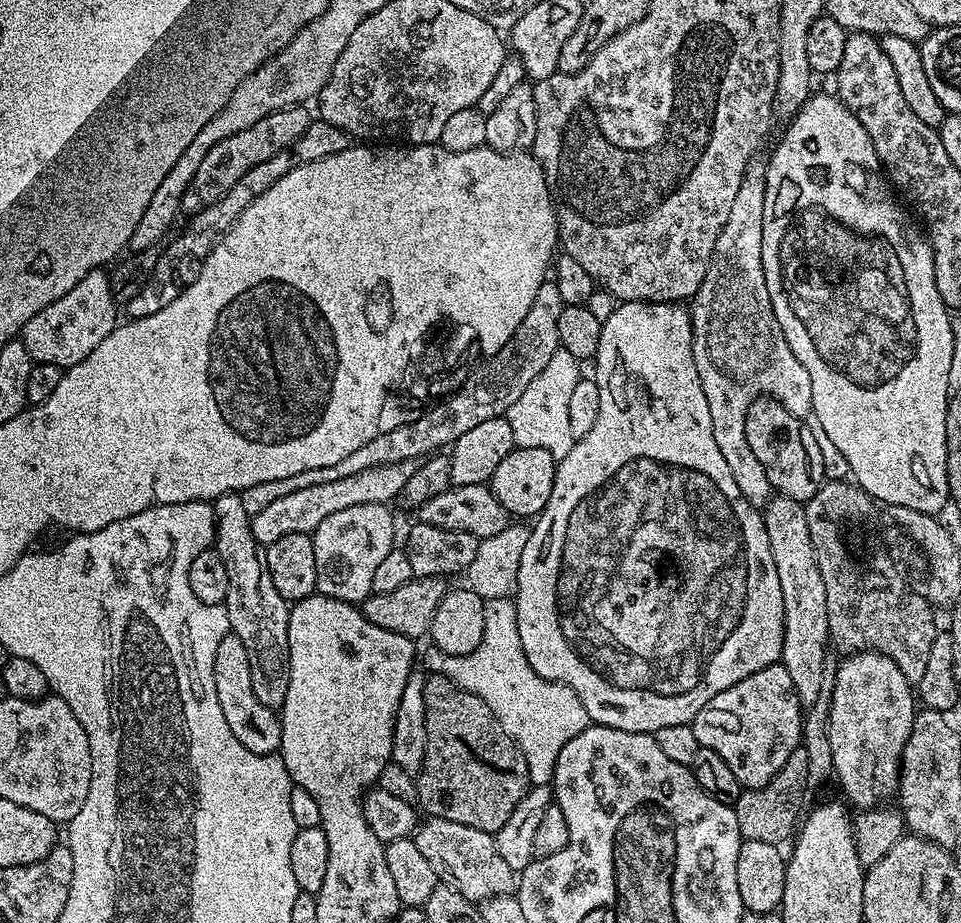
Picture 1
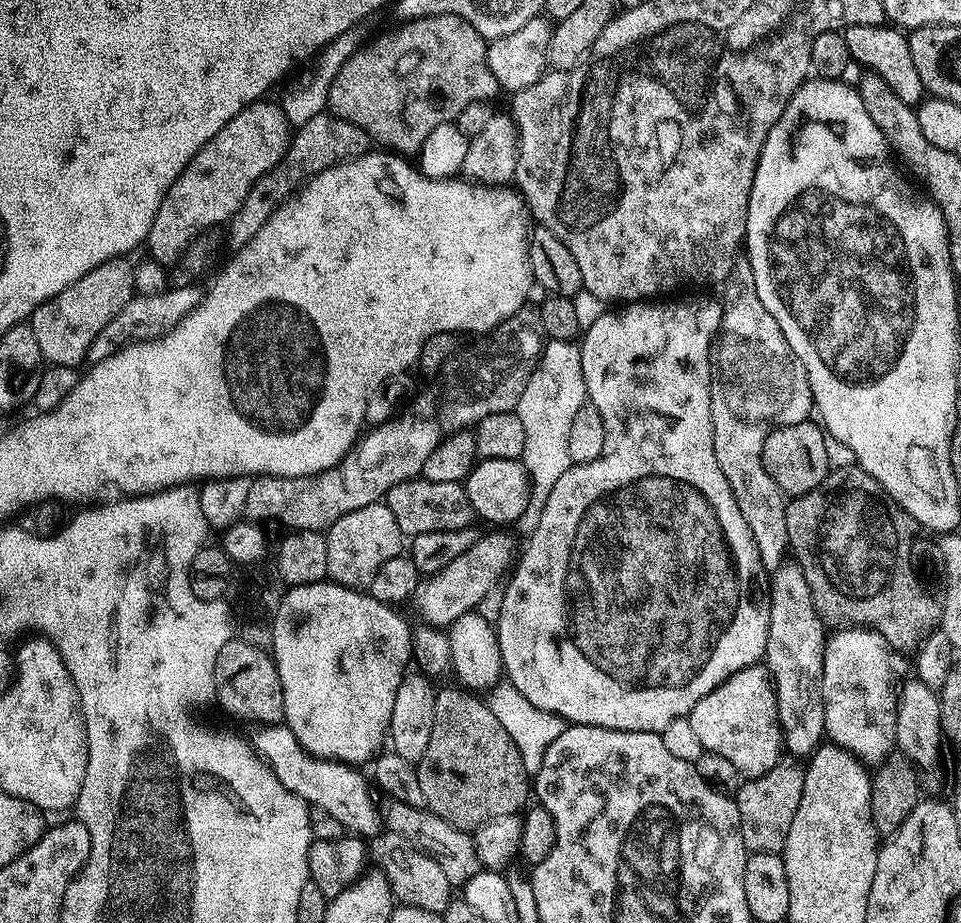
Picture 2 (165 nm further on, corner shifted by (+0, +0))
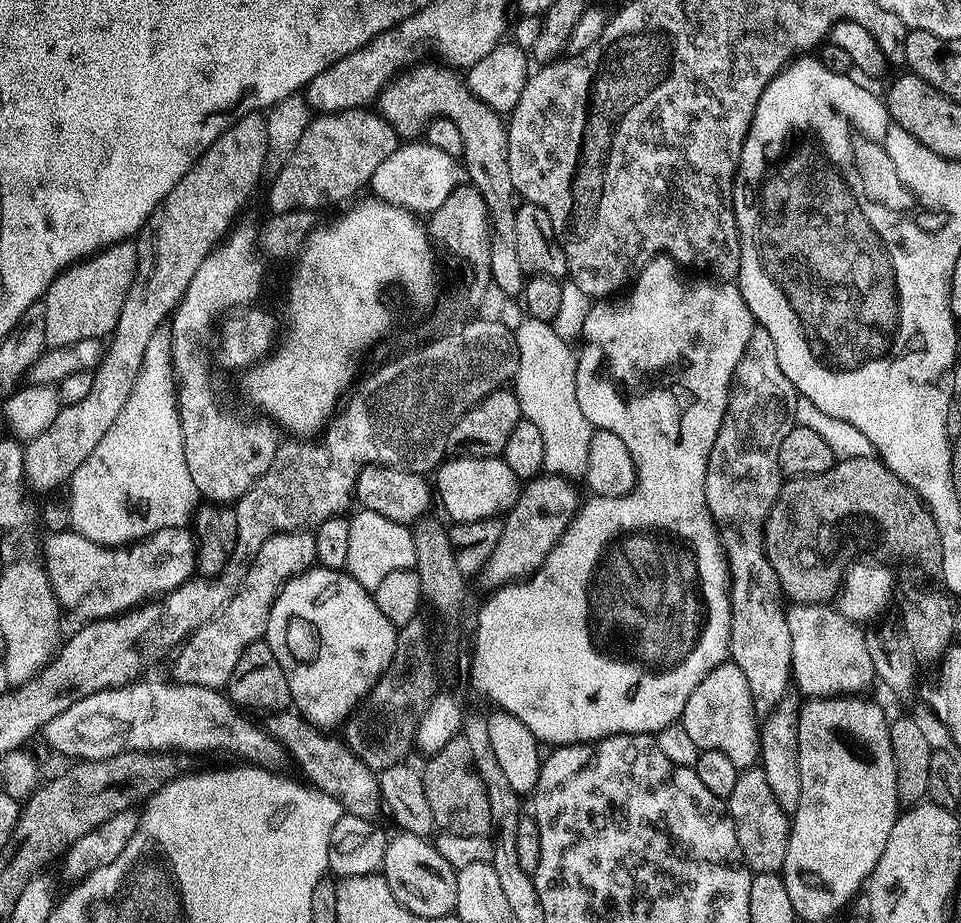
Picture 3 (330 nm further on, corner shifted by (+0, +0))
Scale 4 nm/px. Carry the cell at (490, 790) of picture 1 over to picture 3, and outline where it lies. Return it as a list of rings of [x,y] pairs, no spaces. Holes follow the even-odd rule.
[[[462,738],[451,740],[442,750],[438,750],[433,756],[427,757],[423,765],[422,775],[426,798],[430,801],[430,814],[434,814],[436,828],[450,834],[474,834],[486,836],[493,831],[492,819],[490,818],[490,802],[484,789],[482,778],[476,773],[476,767],[470,754],[470,746]]]

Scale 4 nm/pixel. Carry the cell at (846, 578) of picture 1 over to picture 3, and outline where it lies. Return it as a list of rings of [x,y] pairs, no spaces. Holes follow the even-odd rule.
[[[870,455],[866,458],[850,458],[849,460],[837,459],[830,470],[826,470],[817,476],[798,476],[785,479],[783,483],[781,483],[778,498],[774,502],[774,506],[770,510],[770,514],[764,523],[764,549],[766,550],[766,558],[770,558],[770,566],[774,566],[774,574],[778,574],[781,592],[784,593],[785,597],[787,597],[792,604],[828,604],[837,599],[838,578],[836,582],[836,559],[840,556],[840,532],[844,536],[853,536],[860,544],[872,544],[873,550],[877,552],[875,555],[879,557],[881,561],[913,560],[914,563],[921,564],[928,572],[936,574],[940,571],[942,546],[940,545],[938,526],[934,522],[931,514],[929,514],[928,507],[926,507],[924,501],[916,495],[915,490],[910,486],[906,486],[906,482],[898,479],[875,455]]]

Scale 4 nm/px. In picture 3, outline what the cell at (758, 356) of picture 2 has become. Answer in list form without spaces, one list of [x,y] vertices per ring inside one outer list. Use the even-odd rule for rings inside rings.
[[[759,326],[753,327],[750,334],[750,342],[746,342],[746,350],[742,354],[742,358],[736,367],[736,374],[732,381],[732,390],[728,394],[728,410],[724,414],[724,421],[718,430],[718,438],[714,438],[714,446],[710,450],[710,454],[706,457],[706,471],[704,474],[704,483],[706,484],[706,502],[716,526],[720,530],[720,538],[724,541],[724,554],[728,557],[728,573],[730,575],[730,595],[732,598],[732,622],[730,624],[730,653],[731,663],[738,666],[738,670],[742,670],[742,674],[746,674],[746,682],[750,682],[750,694],[754,698],[754,706],[757,713],[767,714],[776,707],[776,704],[786,694],[788,684],[790,686],[790,675],[792,673],[792,643],[790,642],[790,626],[788,625],[788,613],[786,611],[786,597],[780,590],[778,582],[778,574],[774,574],[774,566],[770,566],[770,558],[766,558],[766,550],[764,549],[764,523],[770,514],[770,510],[774,506],[774,502],[780,493],[782,483],[782,473],[780,463],[778,462],[778,450],[782,446],[782,442],[786,438],[786,434],[790,434],[790,430],[797,427],[796,422],[796,398],[797,390],[790,382],[790,378],[786,378],[786,374],[782,374],[782,366],[778,366],[778,354],[774,350],[774,338],[770,338],[770,334],[764,328]]]

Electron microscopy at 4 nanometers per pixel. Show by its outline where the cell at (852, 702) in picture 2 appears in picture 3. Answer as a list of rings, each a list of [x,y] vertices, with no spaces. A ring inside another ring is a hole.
[[[792,604],[787,609],[794,684],[808,698],[856,696],[874,684],[876,671],[866,650],[866,632],[828,604]]]

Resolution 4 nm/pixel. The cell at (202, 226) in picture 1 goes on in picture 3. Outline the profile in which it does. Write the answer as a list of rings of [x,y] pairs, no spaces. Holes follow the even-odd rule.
[[[362,107],[317,115],[306,126],[305,133],[278,176],[267,185],[271,211],[321,210],[327,204],[343,205],[351,201],[360,194],[355,192],[371,185],[374,170],[378,170],[378,166],[382,166],[382,162],[394,154],[396,147],[398,137],[394,126],[390,126],[390,122],[386,122],[379,111]]]

